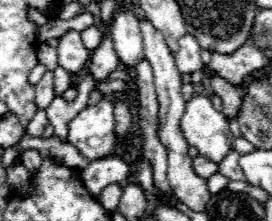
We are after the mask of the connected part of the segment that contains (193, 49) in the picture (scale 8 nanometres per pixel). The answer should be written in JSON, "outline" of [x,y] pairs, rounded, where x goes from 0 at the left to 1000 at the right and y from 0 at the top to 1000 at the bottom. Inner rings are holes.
{"outline":[[[684,154],[662,172],[662,226],[647,235],[647,299],[662,326],[721,326],[721,317],[743,317],[750,290],[735,271],[735,208],[728,208],[728,181],[706,163],[706,154]]]}

